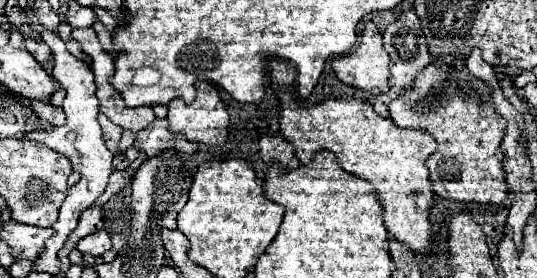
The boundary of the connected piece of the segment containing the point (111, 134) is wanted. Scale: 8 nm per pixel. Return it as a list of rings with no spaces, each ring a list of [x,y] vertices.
[[[100,115],[98,121],[100,121],[100,127],[102,127],[102,137],[104,137],[104,143],[106,143],[108,151],[110,151],[114,157],[118,157],[118,155],[120,155],[118,141],[120,141],[120,137],[122,137],[122,127],[114,125],[106,115]]]

